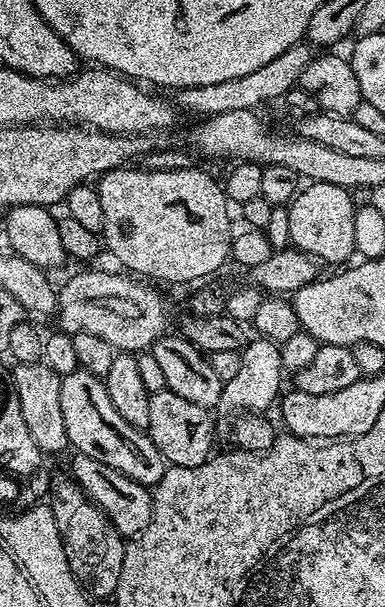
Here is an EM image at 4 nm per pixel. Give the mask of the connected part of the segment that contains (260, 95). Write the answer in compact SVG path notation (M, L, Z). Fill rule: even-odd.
M301 43L282 51L278 59L270 59L266 67L258 67L258 71L250 71L250 75L241 75L238 79L225 79L223 83L206 83L202 87L186 87L175 90L174 105L177 110L185 109L188 113L200 113L201 118L222 115L226 111L257 110L258 105L266 101L287 98L297 88L302 71L312 62L314 49L311 44Z

